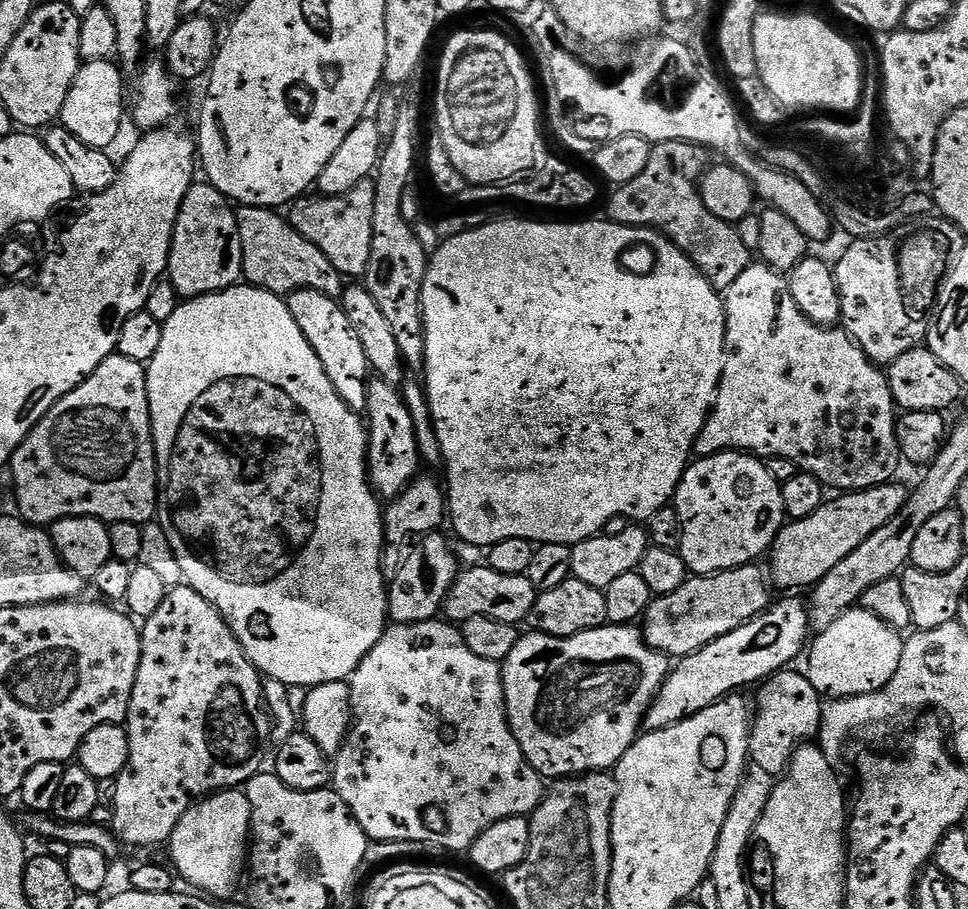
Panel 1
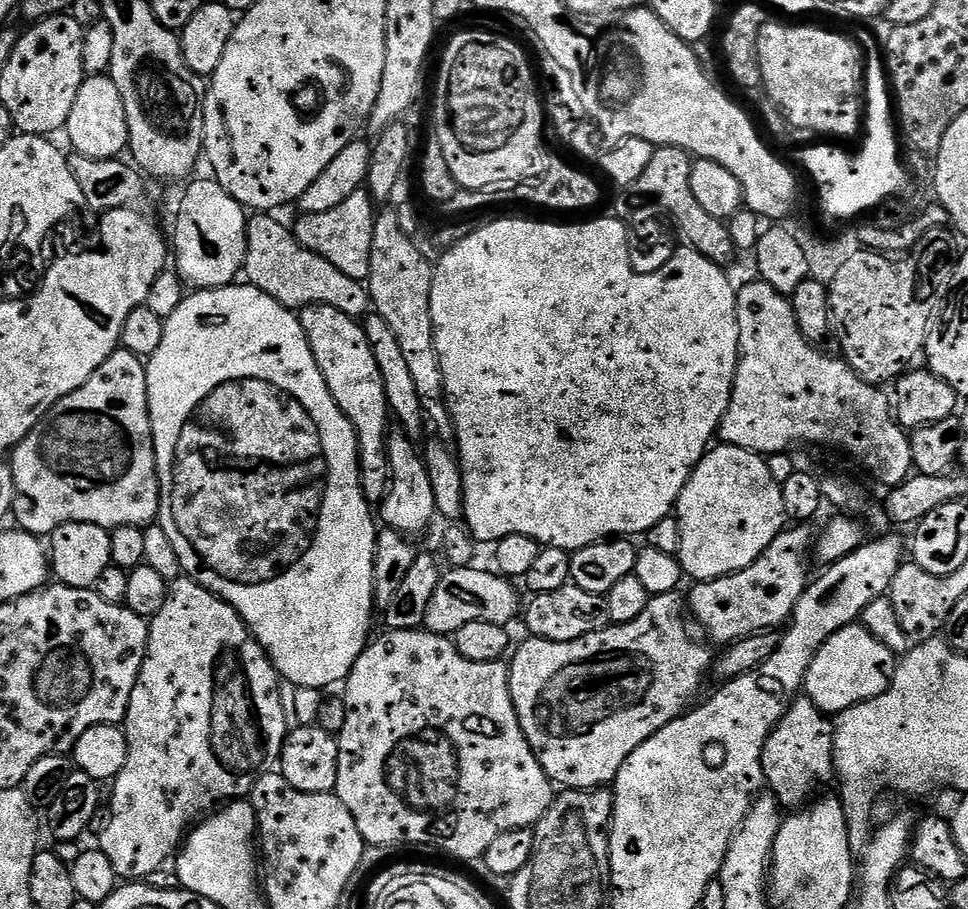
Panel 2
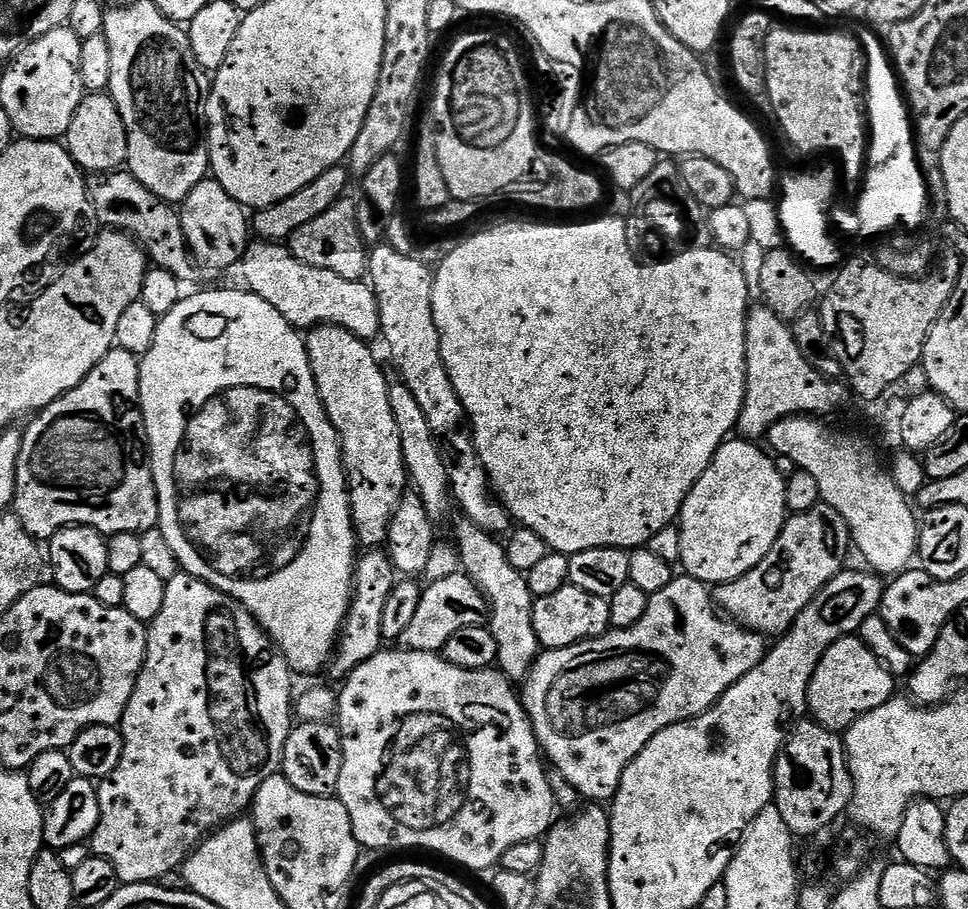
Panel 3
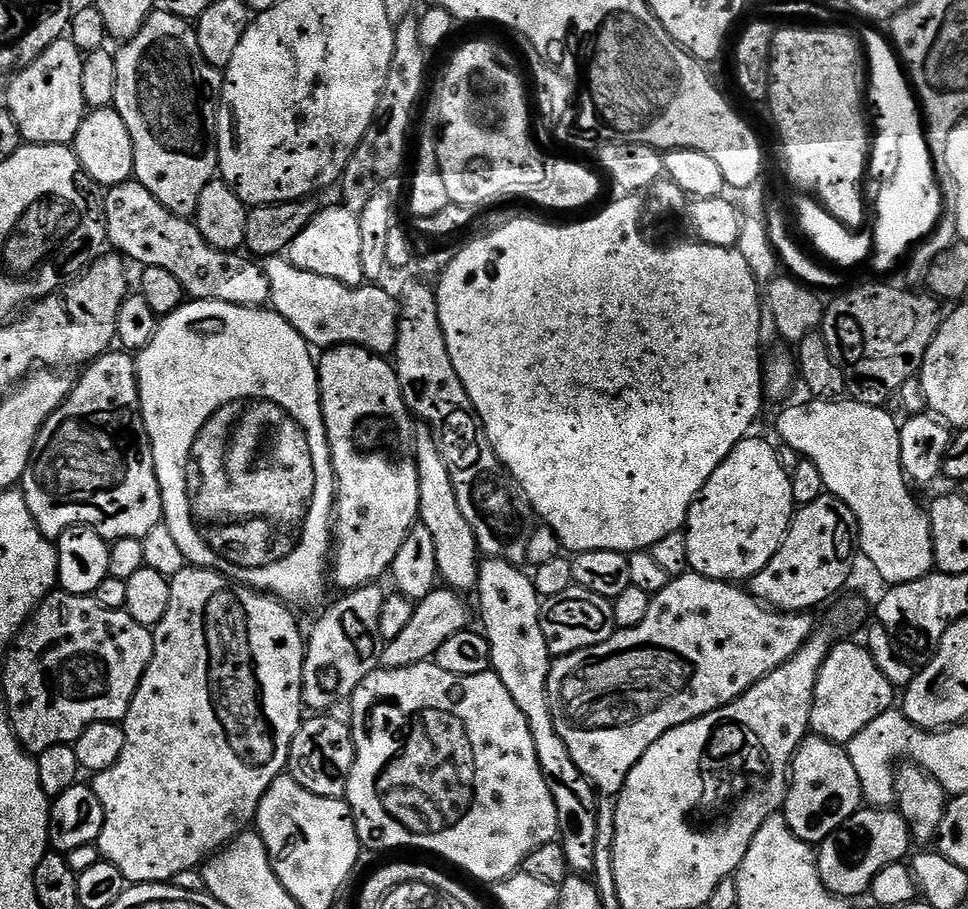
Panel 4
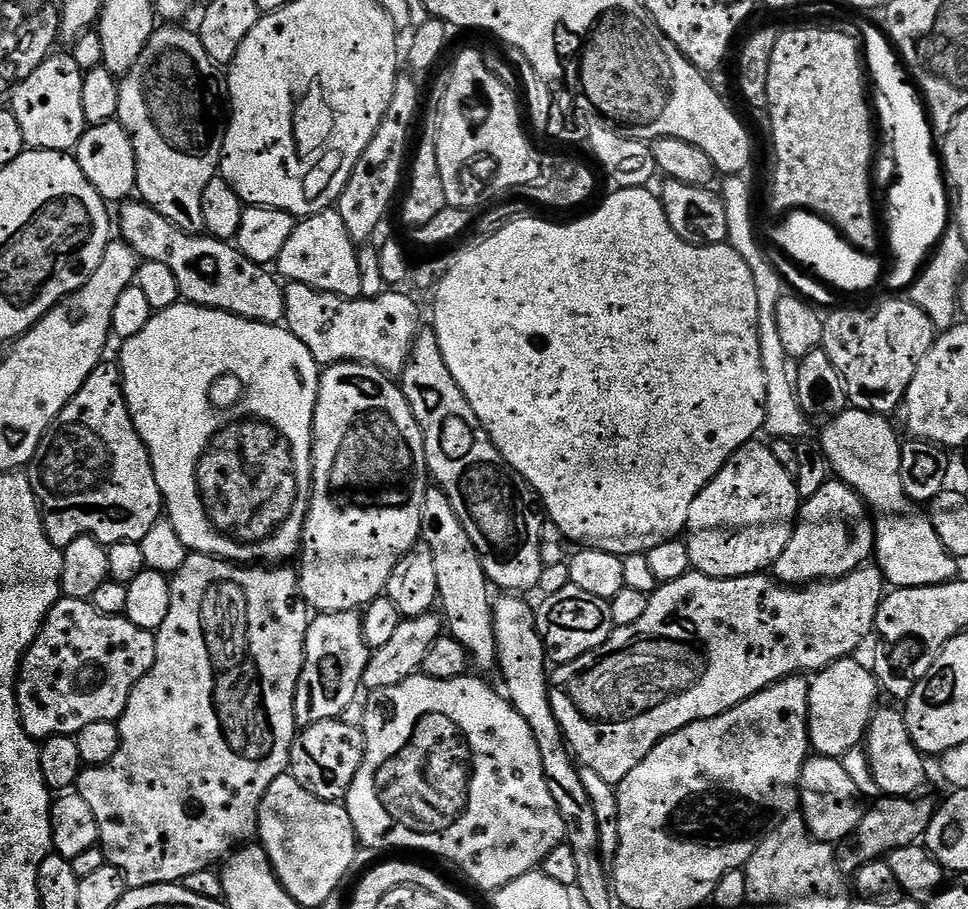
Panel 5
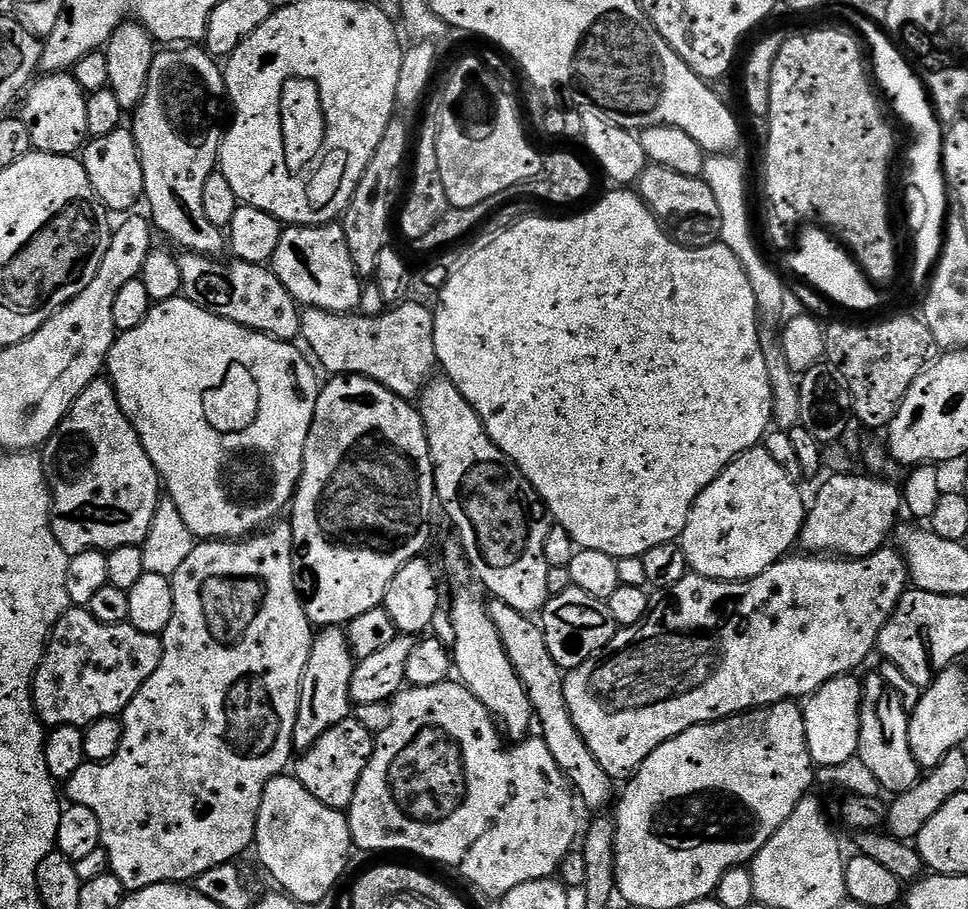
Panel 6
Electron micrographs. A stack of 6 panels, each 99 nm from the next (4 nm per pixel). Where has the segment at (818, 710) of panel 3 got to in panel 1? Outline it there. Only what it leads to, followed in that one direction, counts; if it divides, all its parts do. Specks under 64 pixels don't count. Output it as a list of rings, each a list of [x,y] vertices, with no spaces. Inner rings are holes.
[[[853,606],[819,633],[807,649],[806,675],[821,697],[842,700],[845,696],[861,696],[882,690],[902,662],[905,637],[882,618],[874,618],[866,609]]]

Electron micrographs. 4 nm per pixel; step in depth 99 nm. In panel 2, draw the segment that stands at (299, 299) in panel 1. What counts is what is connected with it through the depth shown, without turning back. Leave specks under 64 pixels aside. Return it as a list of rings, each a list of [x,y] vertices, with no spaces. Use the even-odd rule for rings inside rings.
[[[311,304],[299,309],[300,325],[308,339],[310,350],[318,362],[318,370],[322,370],[322,378],[326,378],[326,386],[338,402],[342,414],[352,423],[360,451],[360,487],[369,501],[379,502],[384,499],[384,491],[388,488],[388,458],[386,455],[386,433],[389,431],[390,413],[388,399],[384,393],[382,374],[378,370],[378,362],[374,362],[374,350],[370,350],[370,342],[364,333],[363,323],[355,316],[342,314],[342,310],[334,310],[334,306]]]

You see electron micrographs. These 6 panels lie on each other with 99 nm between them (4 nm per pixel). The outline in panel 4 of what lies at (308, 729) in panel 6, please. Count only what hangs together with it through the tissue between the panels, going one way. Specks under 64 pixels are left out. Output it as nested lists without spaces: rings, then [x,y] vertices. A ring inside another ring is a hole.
[[[373,582],[364,585],[363,588],[354,588],[343,593],[341,600],[336,600],[320,616],[320,621],[309,631],[306,636],[306,651],[304,654],[304,702],[305,709],[313,708],[316,714],[324,714],[335,704],[347,701],[356,687],[371,672],[375,672],[382,651],[382,641],[378,630],[378,614],[382,614],[382,602],[384,601],[385,589],[380,589],[379,583]]]

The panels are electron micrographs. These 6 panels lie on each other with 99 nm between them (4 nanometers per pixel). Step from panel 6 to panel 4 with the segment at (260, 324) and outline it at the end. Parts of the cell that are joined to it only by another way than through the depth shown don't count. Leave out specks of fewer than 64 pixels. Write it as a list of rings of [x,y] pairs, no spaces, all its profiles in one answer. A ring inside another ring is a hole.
[[[133,178],[124,184],[111,185],[103,193],[102,203],[108,244],[116,247],[113,249],[121,257],[132,259],[139,266],[170,270],[191,299],[230,302],[247,308],[263,308],[269,303],[270,282],[255,259],[239,251],[223,252],[210,246],[191,219],[166,210],[139,180]]]

